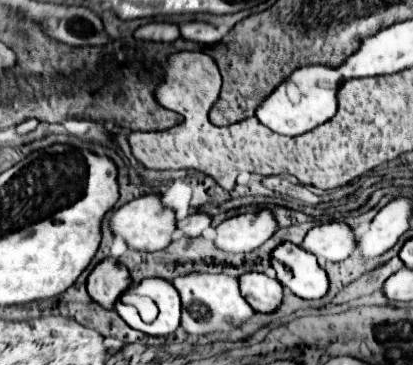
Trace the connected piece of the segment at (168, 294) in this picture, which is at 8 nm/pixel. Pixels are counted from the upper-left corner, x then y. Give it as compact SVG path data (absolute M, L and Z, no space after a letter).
M144 279L136 285L134 293L150 297L158 305L160 313L154 323L142 323L138 313L122 311L120 317L132 329L138 329L146 335L162 337L162 335L172 335L180 327L180 295L172 287L172 283L166 283L164 279Z

